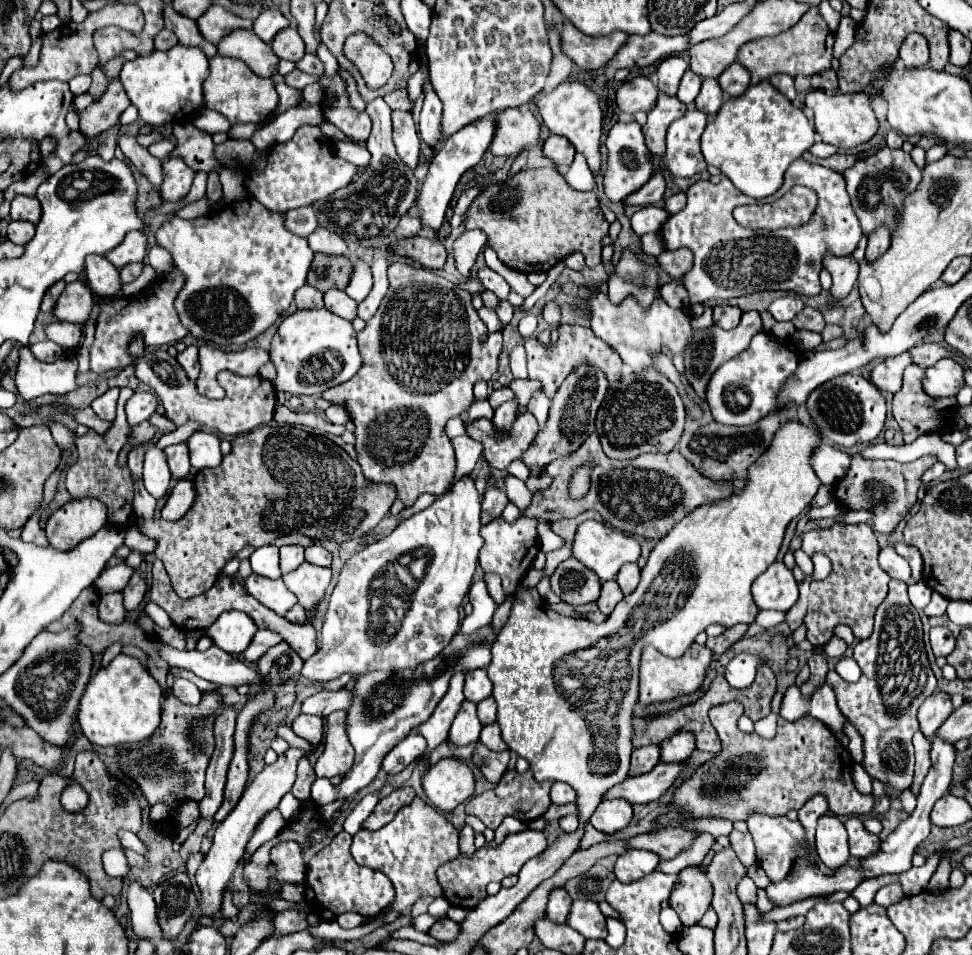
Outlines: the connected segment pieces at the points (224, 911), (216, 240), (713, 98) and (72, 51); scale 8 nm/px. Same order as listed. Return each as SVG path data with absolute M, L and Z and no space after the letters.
M231 888L225 890L225 896L223 896L223 902L221 902L221 912L219 914L223 918L233 918L239 914L239 908L233 904L233 890Z
M255 198L229 204L215 216L199 216L193 220L173 216L155 232L155 236L157 242L173 256L175 268L185 276L185 284L175 298L175 310L181 324L191 336L221 348L245 346L249 340L255 340L271 328L287 312L297 288L305 284L313 260L307 240L283 228L283 214L263 208Z
M715 78L703 80L701 92L699 92L699 96L695 98L697 110L705 112L707 116L715 116L717 110L721 108L721 104L723 104L723 92L721 92L721 88L719 88L719 82L717 82Z
M89 14L81 24L67 22L59 30L45 32L43 46L41 46L41 58L35 68L21 68L11 74L9 78L9 88L11 92L21 92L23 88L35 84L35 82L45 82L45 80L61 80L69 82L77 74L91 74L97 68L97 52L93 46L93 34L95 34L95 14Z

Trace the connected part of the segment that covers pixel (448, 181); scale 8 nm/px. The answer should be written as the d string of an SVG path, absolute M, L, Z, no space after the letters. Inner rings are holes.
M495 116L479 118L479 120L463 126L459 132L455 132L455 136L447 138L443 148L439 148L439 152L435 152L435 156L433 156L433 160L429 164L427 180L423 182L423 188L419 192L419 208L421 208L423 224L427 224L433 230L439 230L439 226L441 226L441 222L445 218L445 210L447 210L447 206L451 202L451 196L455 192L455 186L457 186L461 174L481 162L483 154L491 146L491 140L495 138L495 132L497 132Z

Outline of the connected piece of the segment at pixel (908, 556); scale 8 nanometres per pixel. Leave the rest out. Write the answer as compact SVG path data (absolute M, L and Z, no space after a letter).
M895 544L893 548L911 564L911 576L913 576L913 580L915 582L921 580L921 554L919 554L919 550L913 548L913 546L909 546L909 544Z

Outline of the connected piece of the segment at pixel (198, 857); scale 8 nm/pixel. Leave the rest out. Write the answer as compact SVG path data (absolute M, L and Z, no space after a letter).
M195 854L195 856L191 856L191 858L187 860L187 874L189 874L191 888L193 888L193 892L197 898L201 898L201 894L199 894L201 890L199 890L199 886L196 884L195 872L197 872L199 864L201 864L201 860L203 860L203 854Z

